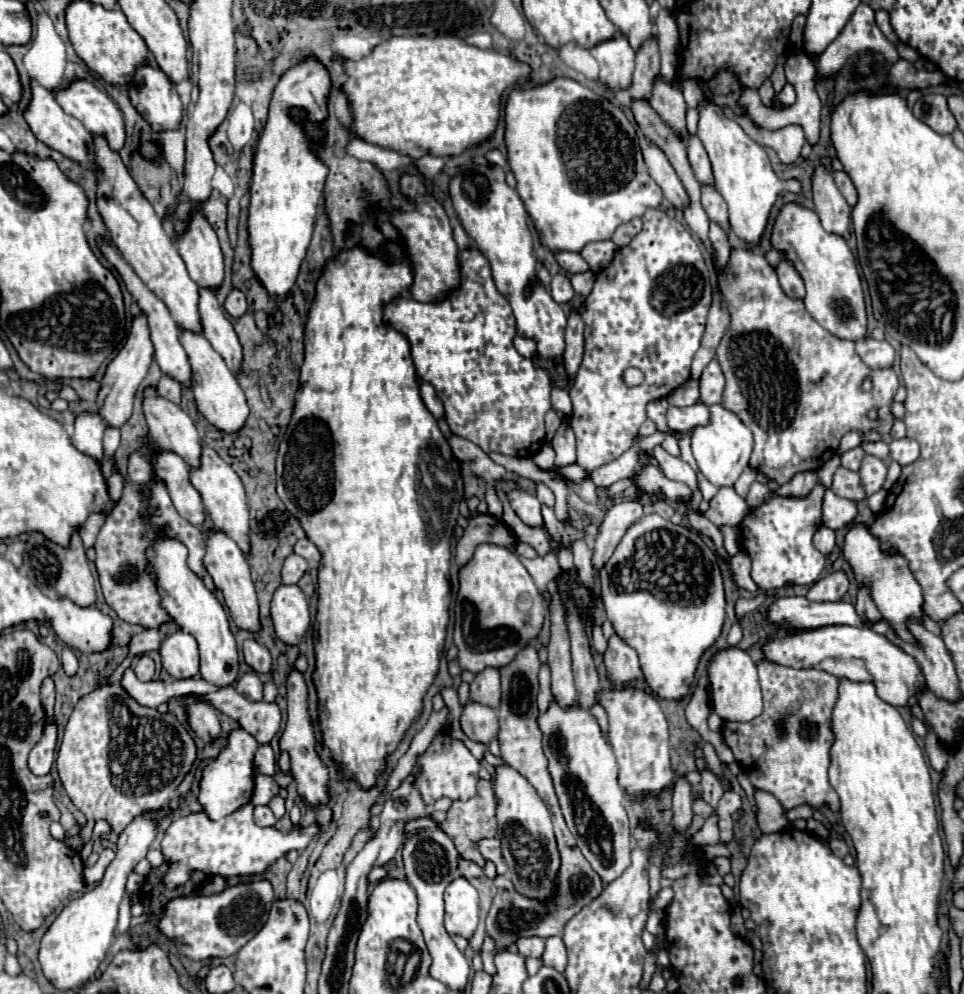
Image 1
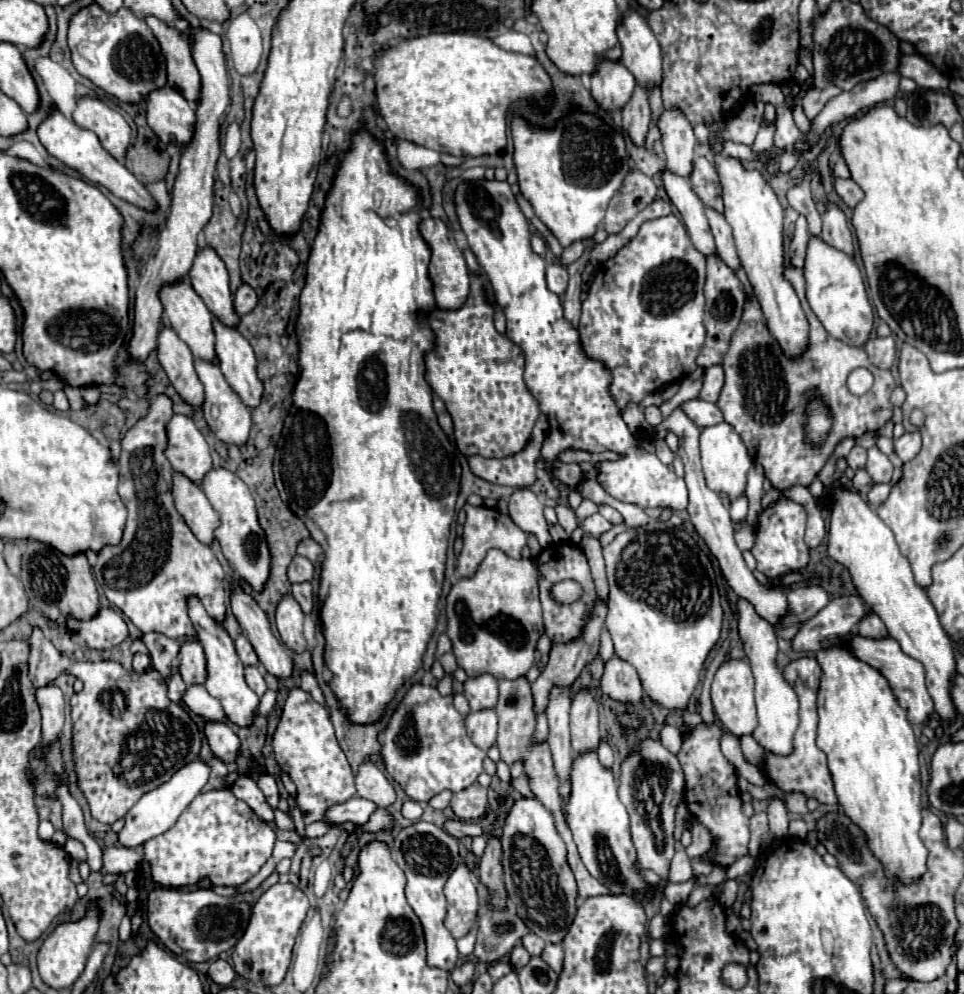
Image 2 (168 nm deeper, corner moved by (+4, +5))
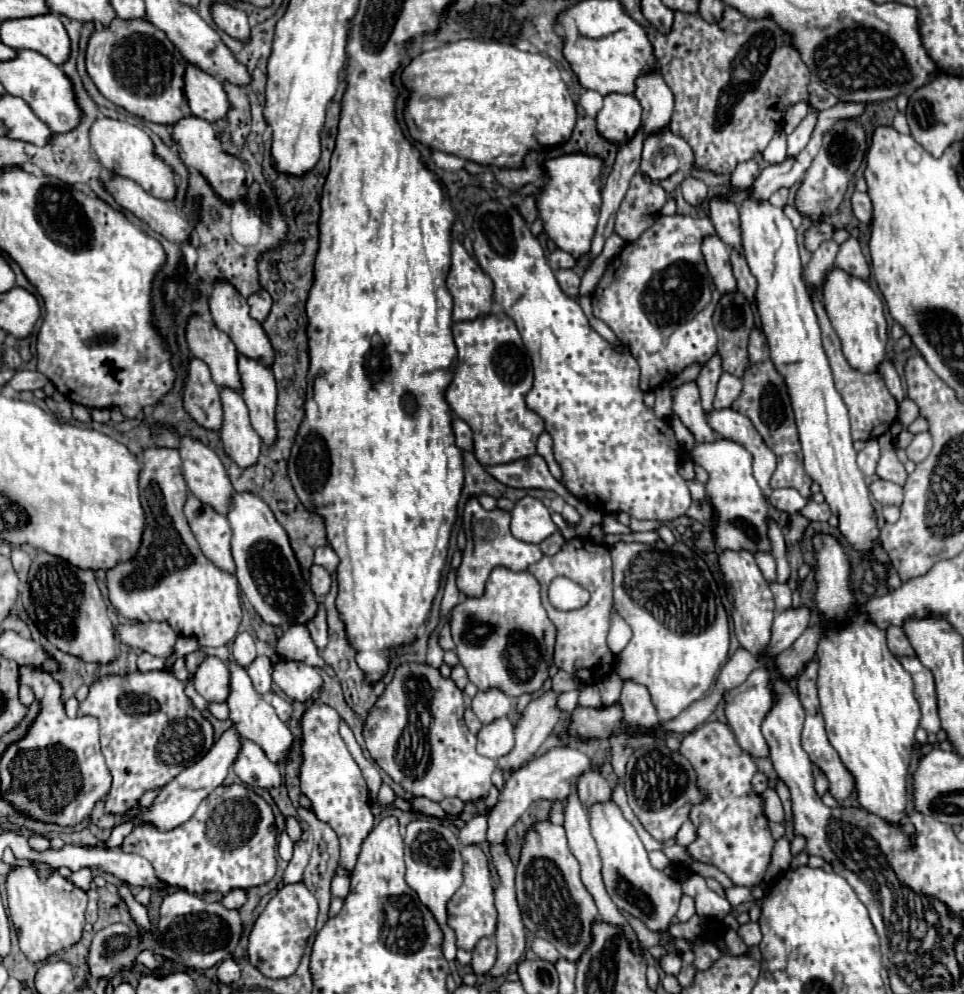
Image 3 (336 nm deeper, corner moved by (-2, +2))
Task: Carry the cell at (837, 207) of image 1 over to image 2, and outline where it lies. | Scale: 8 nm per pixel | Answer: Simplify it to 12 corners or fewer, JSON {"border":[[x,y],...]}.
{"border":[[829,205],[821,239],[853,257],[853,235],[843,211]]}

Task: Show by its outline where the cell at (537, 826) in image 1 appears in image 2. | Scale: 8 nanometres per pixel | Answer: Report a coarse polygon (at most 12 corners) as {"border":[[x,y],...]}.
{"border":[[513,803],[501,835],[505,887],[545,943],[577,913],[553,815]]}

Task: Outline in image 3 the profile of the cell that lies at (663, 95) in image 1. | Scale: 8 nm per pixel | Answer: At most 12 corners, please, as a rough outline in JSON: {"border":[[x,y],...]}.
{"border":[[687,176],[681,182],[683,196],[689,204],[707,198],[703,180]]}

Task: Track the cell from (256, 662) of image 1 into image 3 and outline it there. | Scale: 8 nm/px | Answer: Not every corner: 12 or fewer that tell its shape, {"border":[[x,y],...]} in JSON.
{"border":[[237,634],[231,654],[243,668],[257,658],[257,642]]}

